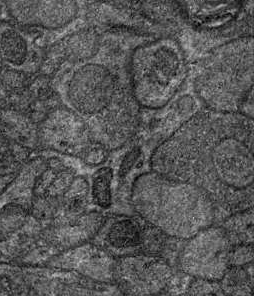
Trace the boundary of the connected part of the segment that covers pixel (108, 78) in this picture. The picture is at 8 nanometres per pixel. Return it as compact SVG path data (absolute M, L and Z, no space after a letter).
M108 30L104 32L98 32L98 44L97 50L93 56L83 60L71 60L71 59L64 59L56 71L50 77L50 90L56 93L60 99L61 105L66 107L67 109L74 112L77 116L79 116L85 125L88 128L90 141L99 143L102 145L108 152L118 149L119 147L123 146L135 133L136 127L138 125L138 117L141 105L138 103L134 96L133 90L133 82L132 82L132 75L131 75L131 57L135 49L138 47L144 46L155 40L161 38L155 38L152 35L147 34L140 34L136 33L133 30Z

